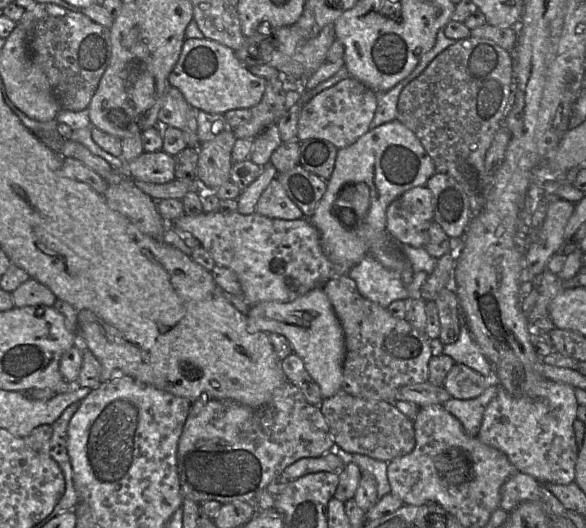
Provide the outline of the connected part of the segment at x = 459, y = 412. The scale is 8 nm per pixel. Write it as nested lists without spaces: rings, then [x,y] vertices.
[[[492,384],[476,398],[462,400],[452,397],[442,406],[460,421],[464,431],[469,436],[476,437],[480,429],[484,411],[497,394],[497,390],[498,384]]]

